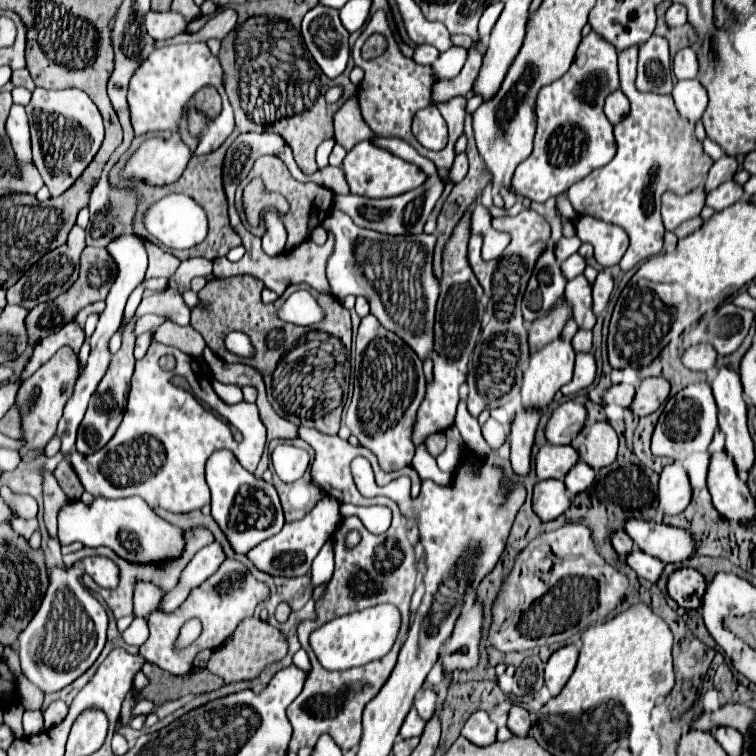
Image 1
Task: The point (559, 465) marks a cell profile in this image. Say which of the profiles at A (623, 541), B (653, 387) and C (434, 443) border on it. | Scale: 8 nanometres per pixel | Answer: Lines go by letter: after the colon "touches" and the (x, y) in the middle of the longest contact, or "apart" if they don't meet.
A: apart
B: apart
C: apart

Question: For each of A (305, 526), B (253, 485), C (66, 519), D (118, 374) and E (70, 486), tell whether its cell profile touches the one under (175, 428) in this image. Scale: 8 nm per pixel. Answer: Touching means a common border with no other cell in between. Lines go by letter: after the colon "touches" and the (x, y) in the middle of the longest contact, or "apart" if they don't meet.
A: apart
B: touches (210, 456)
C: touches (127, 497)
D: touches (120, 422)
E: touches (76, 473)

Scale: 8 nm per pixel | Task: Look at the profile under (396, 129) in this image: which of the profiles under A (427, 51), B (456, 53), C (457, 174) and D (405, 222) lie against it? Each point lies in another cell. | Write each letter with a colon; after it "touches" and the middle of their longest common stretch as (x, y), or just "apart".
A: touches (421, 63)
B: touches (435, 74)
C: touches (452, 165)
D: touches (414, 149)

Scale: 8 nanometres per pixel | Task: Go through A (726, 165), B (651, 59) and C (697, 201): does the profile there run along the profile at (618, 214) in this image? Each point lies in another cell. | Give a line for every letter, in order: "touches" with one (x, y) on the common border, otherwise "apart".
A: touches (708, 174)
B: touches (636, 76)
C: touches (676, 195)

